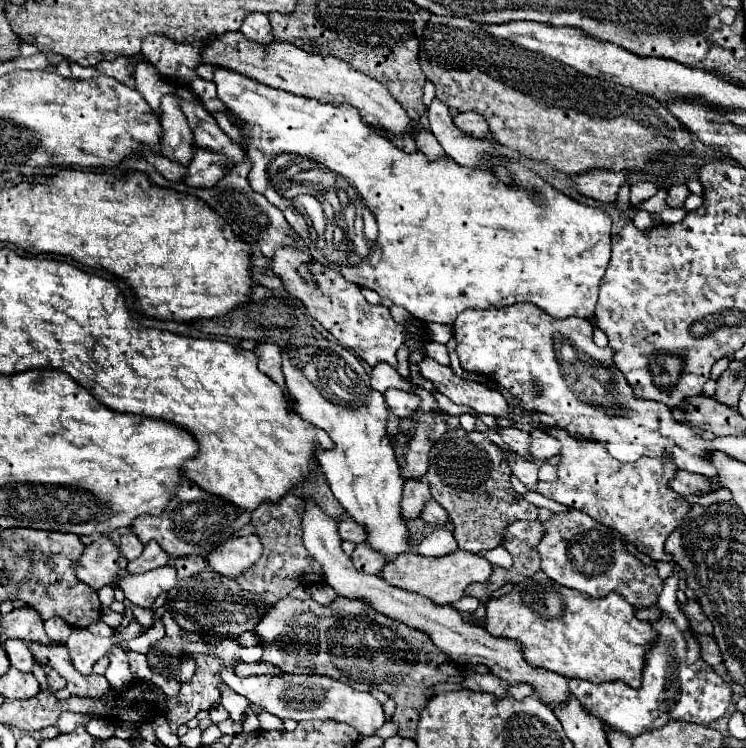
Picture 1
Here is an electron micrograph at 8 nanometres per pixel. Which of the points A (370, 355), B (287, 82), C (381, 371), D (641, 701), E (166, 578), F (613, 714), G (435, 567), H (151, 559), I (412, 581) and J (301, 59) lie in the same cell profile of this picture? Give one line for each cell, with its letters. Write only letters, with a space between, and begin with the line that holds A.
A
B J
C
D F
E
G I
H

